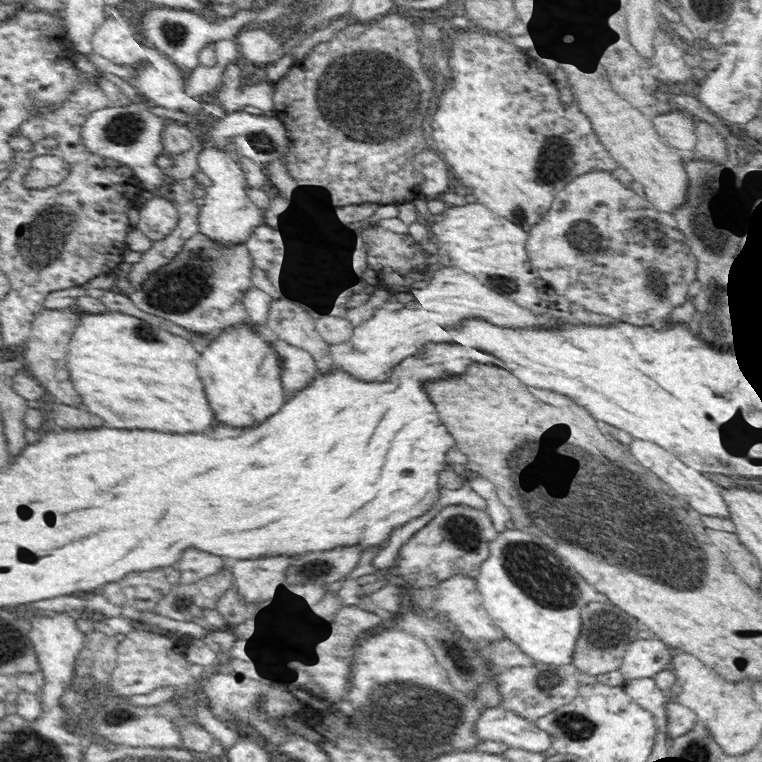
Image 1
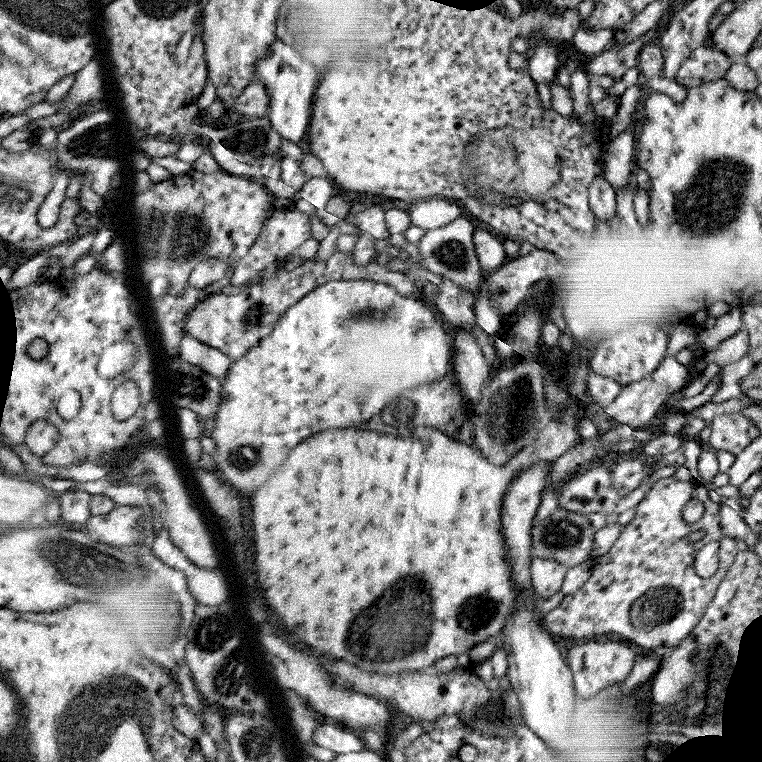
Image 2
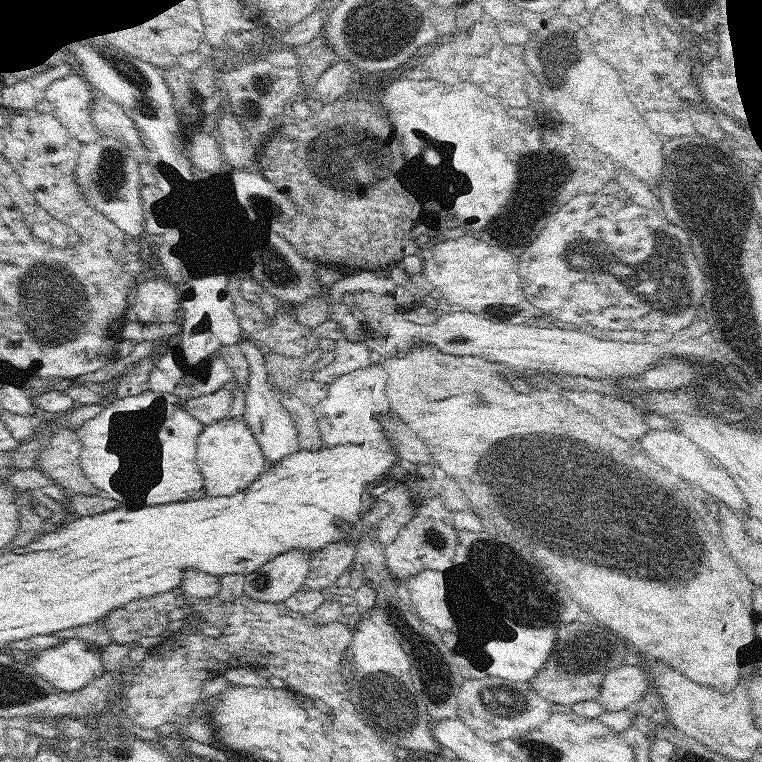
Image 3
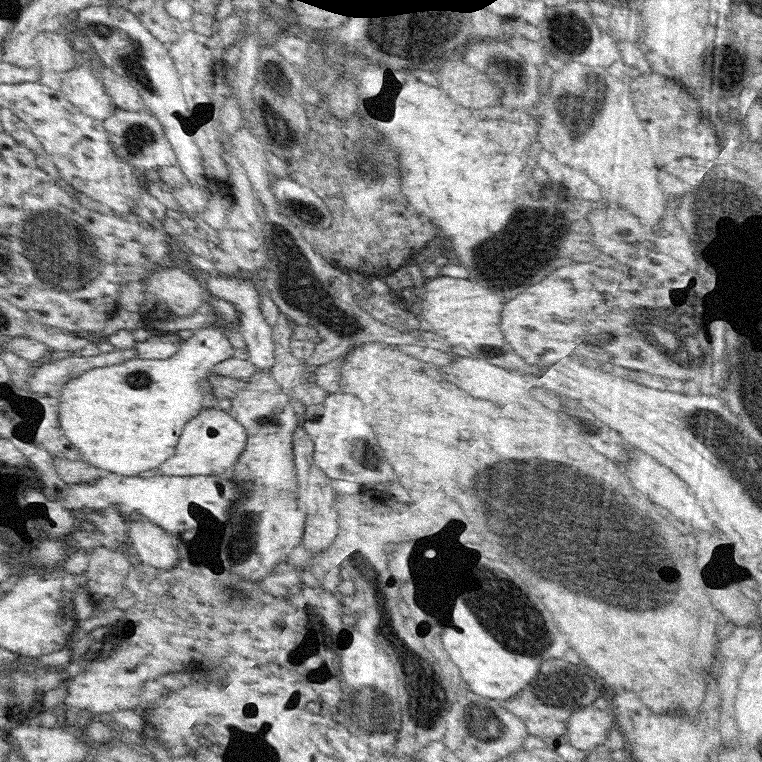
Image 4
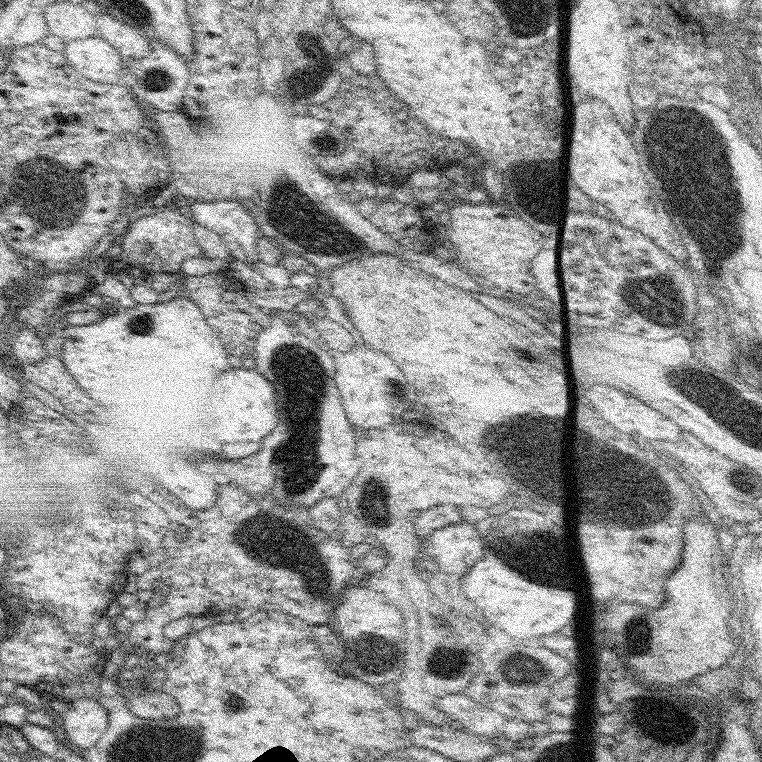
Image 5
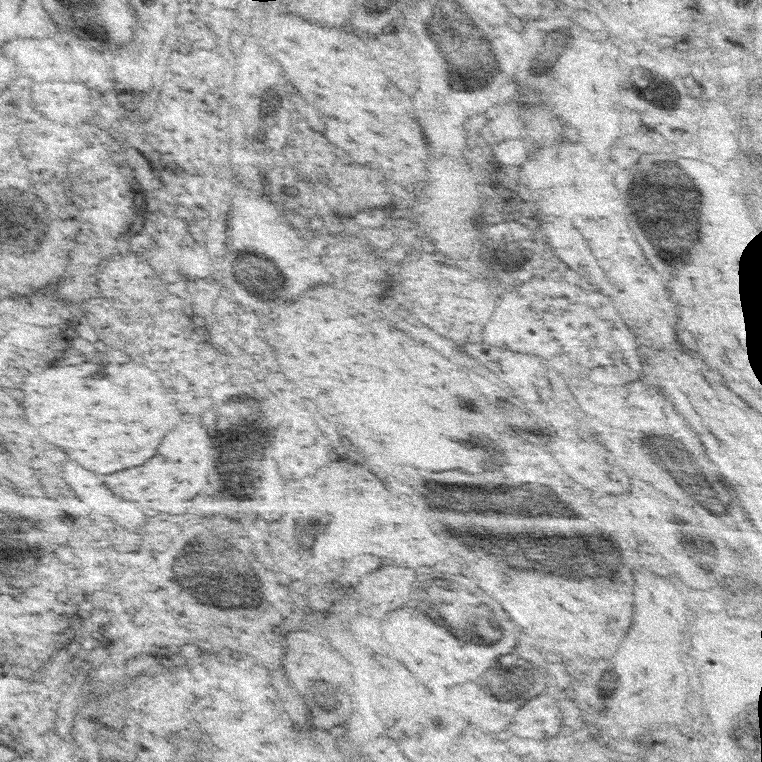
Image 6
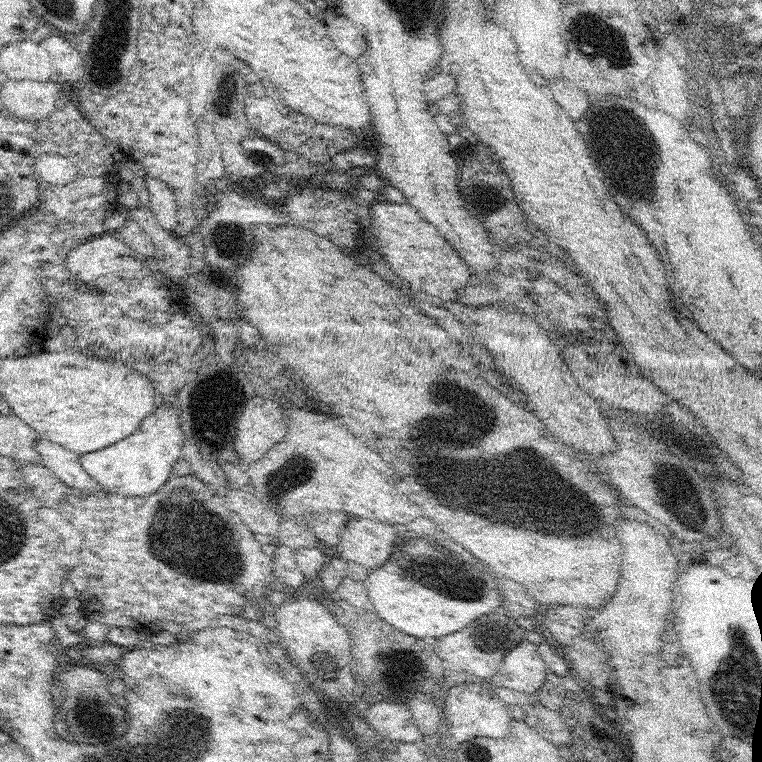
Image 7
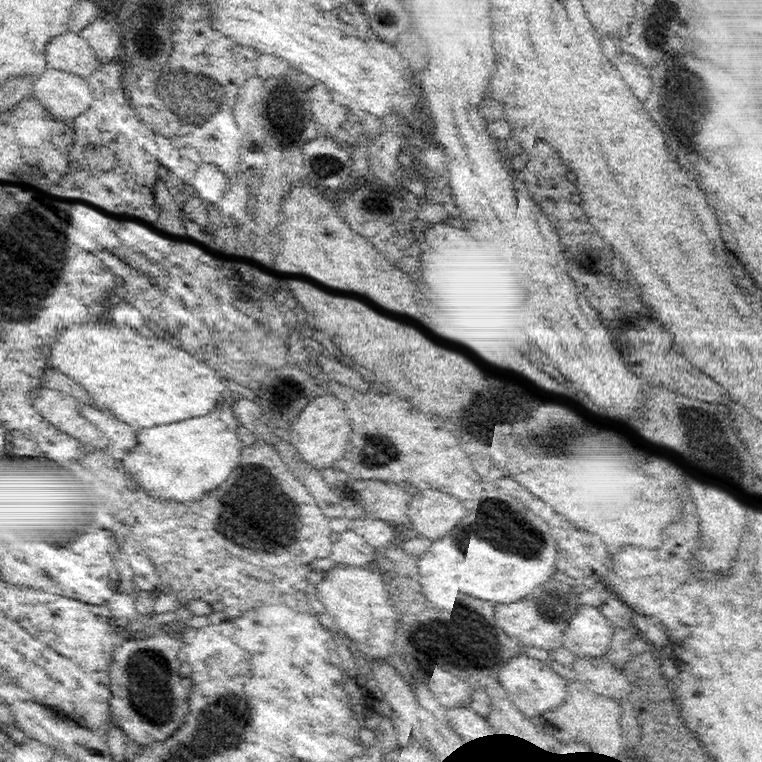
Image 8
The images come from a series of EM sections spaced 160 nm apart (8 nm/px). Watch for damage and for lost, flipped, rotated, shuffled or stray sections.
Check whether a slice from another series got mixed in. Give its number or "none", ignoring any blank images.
2

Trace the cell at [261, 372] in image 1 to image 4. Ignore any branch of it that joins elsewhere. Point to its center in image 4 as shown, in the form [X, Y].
[210, 445]

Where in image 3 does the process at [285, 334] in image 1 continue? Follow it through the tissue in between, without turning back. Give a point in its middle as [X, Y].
[310, 438]

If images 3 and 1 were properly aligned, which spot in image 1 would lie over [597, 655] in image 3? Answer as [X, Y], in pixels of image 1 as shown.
[614, 629]

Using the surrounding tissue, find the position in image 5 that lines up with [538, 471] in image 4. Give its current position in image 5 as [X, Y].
[556, 429]

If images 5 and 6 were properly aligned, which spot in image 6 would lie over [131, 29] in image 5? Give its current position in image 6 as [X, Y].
[104, 69]

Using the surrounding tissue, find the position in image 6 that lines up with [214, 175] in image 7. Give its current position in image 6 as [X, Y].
[242, 201]

